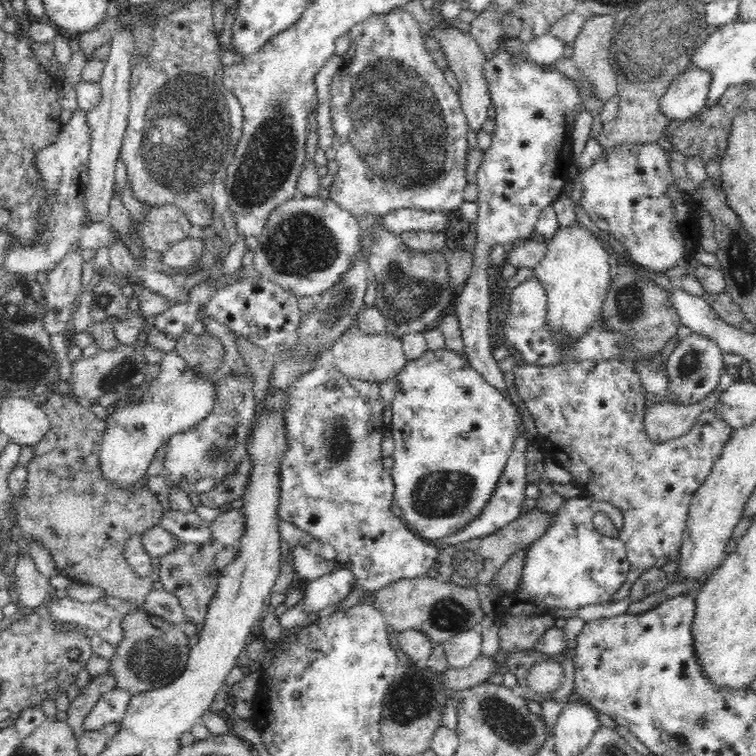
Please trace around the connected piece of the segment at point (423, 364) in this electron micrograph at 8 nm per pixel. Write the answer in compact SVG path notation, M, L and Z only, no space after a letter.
M446 347L438 350L428 349L424 351L424 354L420 355L420 358L409 360L404 365L404 368L401 368L395 376L395 383L397 384L398 390L391 404L393 417L391 426L389 427L395 440L395 449L391 454L391 457L394 458L391 472L394 481L393 502L400 508L400 517L403 518L407 527L422 539L433 542L434 540L444 538L447 534L452 534L464 528L486 506L489 496L496 488L500 475L504 472L508 457L512 454L514 442L516 442L521 425L523 424L522 414L508 395L502 393L495 386L488 384L484 380L484 377L475 368L472 368L470 361L464 355L460 355L460 353Z

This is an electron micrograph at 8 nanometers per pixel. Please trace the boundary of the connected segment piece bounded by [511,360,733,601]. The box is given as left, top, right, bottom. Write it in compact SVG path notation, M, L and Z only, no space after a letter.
M620 360L570 361L550 366L525 362L515 365L511 371L514 372L518 396L534 419L538 431L536 441L546 458L572 474L571 482L584 497L609 502L623 514L623 527L617 537L626 547L630 566L624 584L611 600L625 600L633 582L643 572L654 566L658 558L680 548L694 493L704 484L712 466L718 462L733 429L722 417L718 417L714 409L710 409L700 414L698 422L686 434L664 442L652 441L643 422L646 391L634 367Z

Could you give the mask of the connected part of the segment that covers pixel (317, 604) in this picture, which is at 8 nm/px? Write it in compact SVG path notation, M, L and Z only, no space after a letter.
M338 568L306 584L301 600L278 618L285 633L308 623L320 610L338 604L353 590L352 572Z

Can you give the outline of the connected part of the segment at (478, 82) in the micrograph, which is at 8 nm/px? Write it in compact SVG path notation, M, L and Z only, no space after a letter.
M441 20L440 25L436 29L427 30L427 34L437 40L444 54L446 54L449 68L459 81L459 99L461 100L461 107L466 115L469 128L479 132L482 124L488 119L488 108L492 104L489 86L487 85L488 81L484 76L486 59L480 45L470 33L463 32Z

